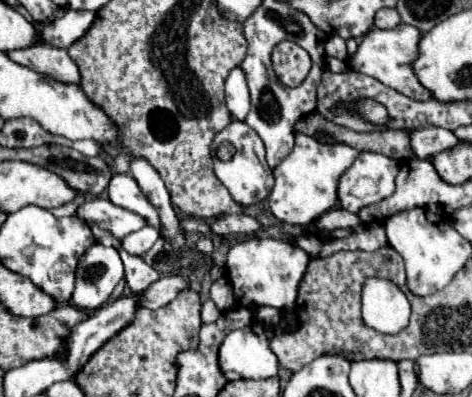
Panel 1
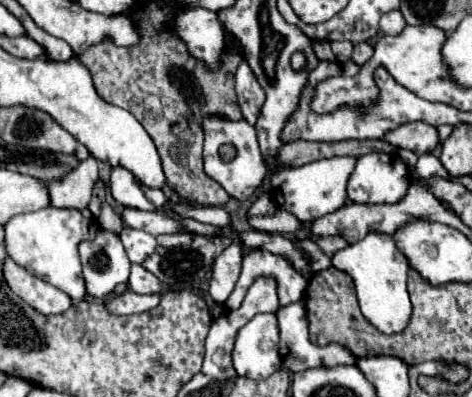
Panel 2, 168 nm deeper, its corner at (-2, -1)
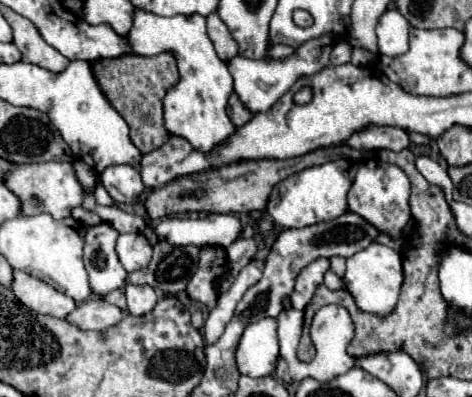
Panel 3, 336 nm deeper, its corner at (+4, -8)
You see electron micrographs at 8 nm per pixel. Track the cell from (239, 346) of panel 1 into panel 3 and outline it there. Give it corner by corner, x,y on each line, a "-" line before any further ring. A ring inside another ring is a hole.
263,318
249,324
237,348
239,372
253,378
269,376
275,370
277,356
279,356
277,320

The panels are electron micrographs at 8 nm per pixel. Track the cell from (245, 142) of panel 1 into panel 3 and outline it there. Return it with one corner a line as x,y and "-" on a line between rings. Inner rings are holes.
135,10
133,28
127,36
131,44
131,52
140,56
154,56
162,52
171,52
177,58
179,66
179,82
171,86
163,98
163,118
165,128
171,134
185,136
193,148
201,152
213,150
217,144
225,142
233,134
233,124
227,116
227,100
233,92
233,78
227,70
227,62
223,62
205,28
205,18
199,14
191,16
157,16
153,12

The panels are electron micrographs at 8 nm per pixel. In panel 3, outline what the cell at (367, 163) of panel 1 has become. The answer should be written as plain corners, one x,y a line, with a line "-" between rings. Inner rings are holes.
369,158
359,166
355,182
349,190
349,210
359,214
363,220
367,220
379,232
389,234
391,238
401,238
403,228
411,220
409,188
411,188
409,178
399,166
383,162
379,158

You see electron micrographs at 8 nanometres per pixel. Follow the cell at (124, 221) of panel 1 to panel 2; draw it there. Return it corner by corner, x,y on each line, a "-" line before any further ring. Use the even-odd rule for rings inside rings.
123,209
121,221
125,227
133,229
143,229
151,235
161,235
161,233
181,233
181,227
175,219
159,215
159,213
149,213
149,211
139,211
139,209

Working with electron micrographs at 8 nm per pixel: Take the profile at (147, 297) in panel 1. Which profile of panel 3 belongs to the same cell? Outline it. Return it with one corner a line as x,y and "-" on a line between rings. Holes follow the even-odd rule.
91,298
81,302
65,320
79,330
105,330
119,320
123,320
127,312
121,312
119,308
113,308
111,304
105,304
103,298

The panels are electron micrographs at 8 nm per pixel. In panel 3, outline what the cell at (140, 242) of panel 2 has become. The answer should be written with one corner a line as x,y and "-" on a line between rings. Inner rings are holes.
121,234
117,240
117,254
127,272
147,268
153,248
143,234

